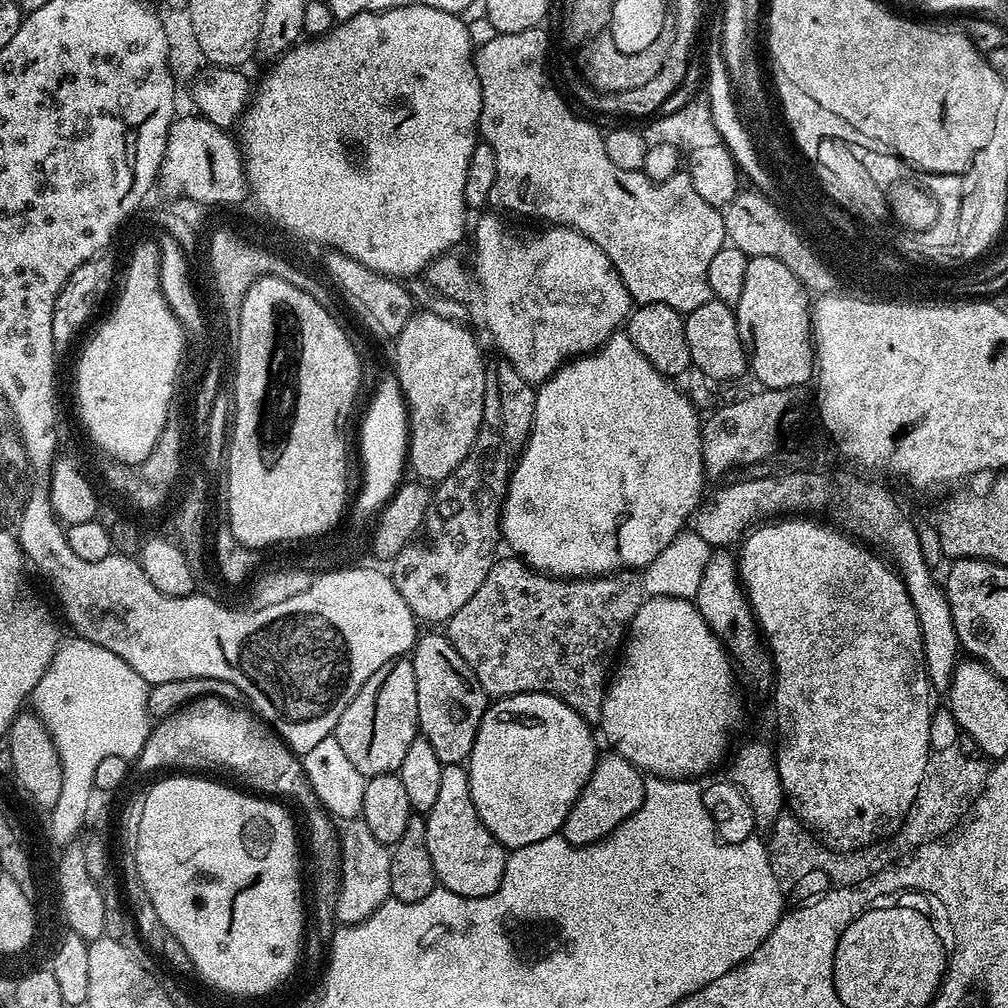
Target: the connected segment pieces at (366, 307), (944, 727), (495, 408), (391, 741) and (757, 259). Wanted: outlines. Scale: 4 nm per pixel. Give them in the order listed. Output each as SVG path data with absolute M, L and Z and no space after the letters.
M332 250L327 255L324 268L328 271L329 278L348 295L348 300L352 303L353 310L360 315L361 322L376 336L399 336L414 314L414 301L408 292L407 283L370 270L370 266L362 266L362 262L344 256L341 252Z
M946 708L935 709L931 718L931 745L939 750L939 755L931 755L926 760L923 771L924 782L916 786L913 800L908 800L908 808L901 810L899 821L889 831L874 830L871 835L857 836L854 842L842 842L839 836L826 835L819 830L809 829L816 849L822 856L822 869L838 886L856 886L856 883L876 877L876 894L864 894L864 910L912 910L933 920L943 919L944 907L935 892L912 885L895 884L900 867L909 863L920 849L928 845L943 843L948 836L955 835L959 828L966 828L975 817L976 808L988 790L989 780L996 772L996 763L964 756L954 739L960 734L956 720Z
M490 356L484 361L482 426L475 435L474 446L459 466L435 487L422 537L404 547L390 564L395 588L418 620L452 617L474 596L496 561L496 548L502 538L500 514L512 469L512 452L501 426L499 364L497 357Z
M397 658L386 662L354 694L338 718L335 736L354 770L366 778L399 773L406 750L418 736L418 686L414 686L414 666L411 659Z
M753 256L746 266L746 278L742 285L742 298L738 298L738 302L734 305L736 313L736 325L738 332L744 343L744 349L748 352L748 366L751 375L756 375L756 380L761 389L778 388L781 390L796 390L799 384L804 384L813 379L814 376L814 341L812 338L812 310L810 307L810 293L804 287L802 282L798 282L798 278L794 274L790 274L790 266L782 266L782 262L778 262L778 258L762 258L761 256Z

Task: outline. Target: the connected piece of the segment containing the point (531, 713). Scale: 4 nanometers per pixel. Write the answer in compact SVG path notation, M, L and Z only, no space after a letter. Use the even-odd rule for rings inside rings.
M527 692L489 703L466 767L474 806L505 849L542 842L563 829L598 759L592 732L593 725L550 694Z

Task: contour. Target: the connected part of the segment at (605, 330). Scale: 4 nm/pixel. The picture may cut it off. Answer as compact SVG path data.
M484 216L476 224L476 268L474 264L474 280L478 285L478 300L484 303L484 324L488 327L488 332L492 335L492 340L496 343L496 348L501 357L507 363L512 364L526 382L534 386L539 386L545 380L550 379L567 361L575 360L577 356L586 356L590 352L603 348L604 343L608 341L613 334L627 321L633 307L634 301L632 295L626 290L618 270L606 258L606 254L590 238L586 238L581 232L575 232L572 228L562 228L559 226L544 226L541 232L515 232L508 224L503 224L499 220L501 217Z

